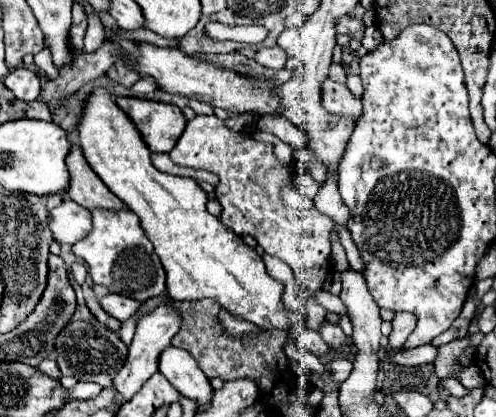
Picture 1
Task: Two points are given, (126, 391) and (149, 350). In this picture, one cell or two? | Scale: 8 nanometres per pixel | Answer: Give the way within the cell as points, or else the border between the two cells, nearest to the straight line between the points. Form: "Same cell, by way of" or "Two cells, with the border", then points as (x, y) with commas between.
Same cell, by way of (137, 371)

